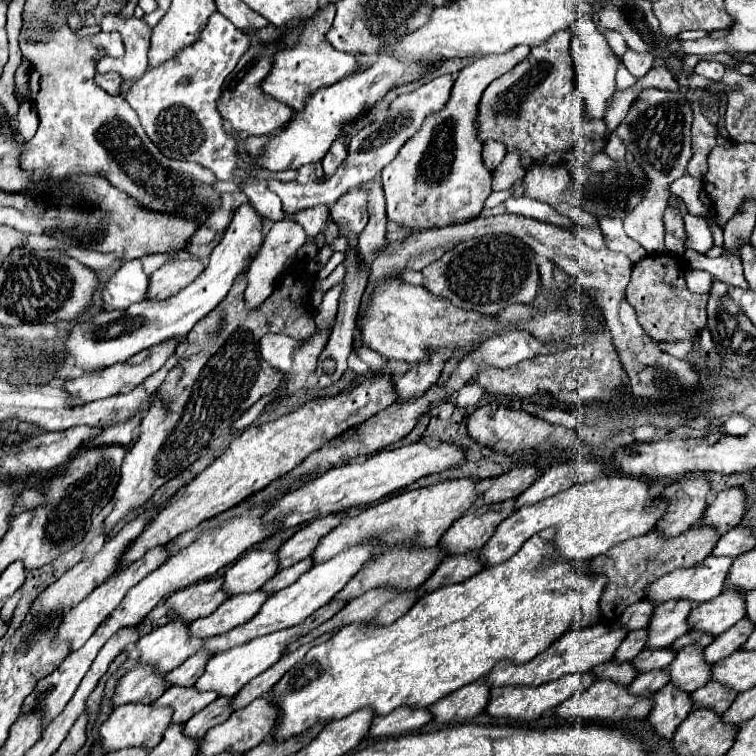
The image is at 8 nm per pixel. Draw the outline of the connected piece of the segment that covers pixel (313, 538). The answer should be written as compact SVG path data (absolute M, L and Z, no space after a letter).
M328 515L322 519L316 519L312 523L308 523L306 527L302 527L300 531L296 531L280 549L278 549L278 569L288 569L294 563L306 559L312 555L314 547L318 545L318 541L330 531L334 529L334 525L340 523L340 515Z

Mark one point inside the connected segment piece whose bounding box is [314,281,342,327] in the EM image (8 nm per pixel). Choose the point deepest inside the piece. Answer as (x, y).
(325, 314)

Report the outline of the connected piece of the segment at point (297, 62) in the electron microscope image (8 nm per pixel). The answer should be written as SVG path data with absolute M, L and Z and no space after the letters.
M328 3L326 7L318 9L318 13L308 21L306 31L302 33L302 39L298 41L296 47L286 47L286 49L280 49L276 53L272 71L262 83L262 89L266 89L268 95L290 105L294 111L300 111L300 109L304 109L308 97L312 97L318 89L330 87L352 73L364 71L376 61L377 57L368 55L360 55L356 61L354 55L342 53L342 51L334 49L330 43L326 43L328 41L326 31L332 27L332 21L334 21L334 5Z

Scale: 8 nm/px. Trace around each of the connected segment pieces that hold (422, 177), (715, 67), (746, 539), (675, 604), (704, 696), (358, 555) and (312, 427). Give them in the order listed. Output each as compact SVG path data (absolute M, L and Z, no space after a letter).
M518 45L496 57L478 57L474 63L464 67L452 87L446 107L442 111L428 115L422 127L402 145L394 161L390 161L382 169L381 178L386 200L386 213L392 228L404 226L414 230L436 229L478 217L478 213L484 207L486 197L492 193L490 189L492 175L482 163L482 143L476 139L476 107L478 107L478 101L484 89L496 77L504 75L514 65L518 65L522 59L526 59L528 53L530 53L530 47Z
M700 61L694 69L696 75L702 75L702 77L708 77L708 79L714 79L714 81L720 81L722 75L726 73L726 67L722 63L714 63L714 61Z
M738 525L720 537L716 547L712 549L712 555L716 555L716 557L726 555L726 557L734 559L734 557L744 555L750 549L754 549L754 539L750 539L750 531L746 531L746 527Z
M670 601L658 605L648 623L646 649L664 649L670 647L678 637L682 637L688 631L686 615L690 613L690 609L692 603L686 601Z
M708 681L704 687L692 693L694 709L706 707L712 709L716 715L722 715L732 705L734 699L736 699L734 691L726 691L724 687L718 687L714 681Z
M364 541L364 543L356 545L356 547L350 547L348 551L342 551L342 555L336 555L326 563L314 565L296 583L292 583L290 587L286 587L282 591L272 593L266 599L266 603L260 607L258 615L254 615L248 623L244 623L240 627L234 627L234 629L226 631L226 633L204 639L202 649L206 653L210 653L210 655L218 655L218 653L228 651L232 647L244 645L244 643L248 643L248 641L252 641L256 637L262 637L262 635L268 635L268 633L274 633L274 631L280 631L280 629L288 629L288 627L294 627L294 625L306 621L316 609L326 605L332 599L332 595L336 595L360 571L360 567L372 557L374 547L376 547L376 541Z
M382 375L382 377L366 379L362 385L358 385L346 395L312 399L302 407L298 407L296 411L272 423L264 423L260 427L254 427L254 425L248 427L230 443L230 447L210 467L206 467L200 475L196 475L164 507L156 511L156 515L150 519L144 531L122 553L122 559L118 559L120 569L140 559L148 549L160 547L162 543L166 543L166 539L174 539L174 535L194 529L198 523L210 517L216 517L218 513L238 505L254 491L266 487L276 477L298 467L310 453L320 449L332 437L340 435L352 425L360 425L368 421L376 413L390 407L394 399L396 395L394 395L392 379L388 375Z

